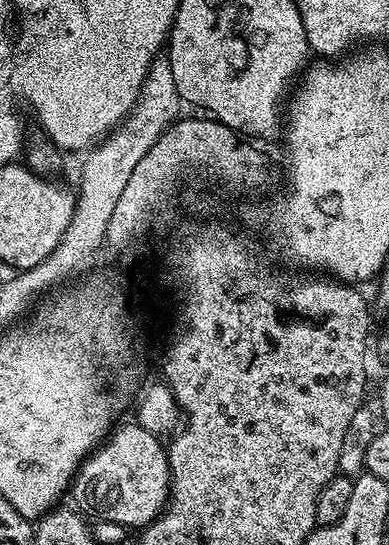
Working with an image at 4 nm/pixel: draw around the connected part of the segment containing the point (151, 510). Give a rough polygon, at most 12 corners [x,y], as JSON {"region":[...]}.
{"region":[[122,423],[70,495],[97,520],[143,529],[168,502],[161,436]]}

